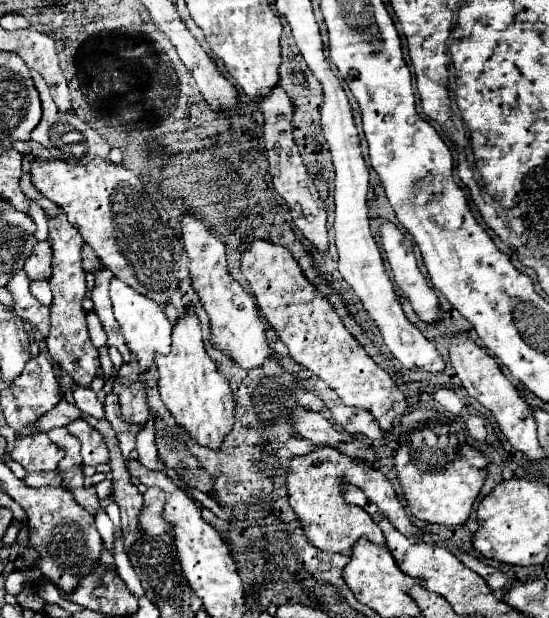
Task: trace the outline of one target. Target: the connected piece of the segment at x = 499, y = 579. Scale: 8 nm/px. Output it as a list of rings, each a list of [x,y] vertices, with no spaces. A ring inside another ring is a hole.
[[[496,570],[496,572],[492,572],[492,574],[486,574],[486,584],[488,584],[488,588],[490,588],[492,592],[496,592],[496,590],[506,588],[508,578],[506,578],[506,574],[504,574],[504,572]]]

